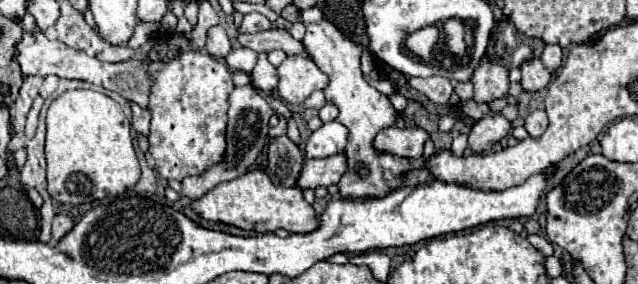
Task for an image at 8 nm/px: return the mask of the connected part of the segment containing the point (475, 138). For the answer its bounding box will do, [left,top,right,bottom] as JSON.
[469,113,511,153]

